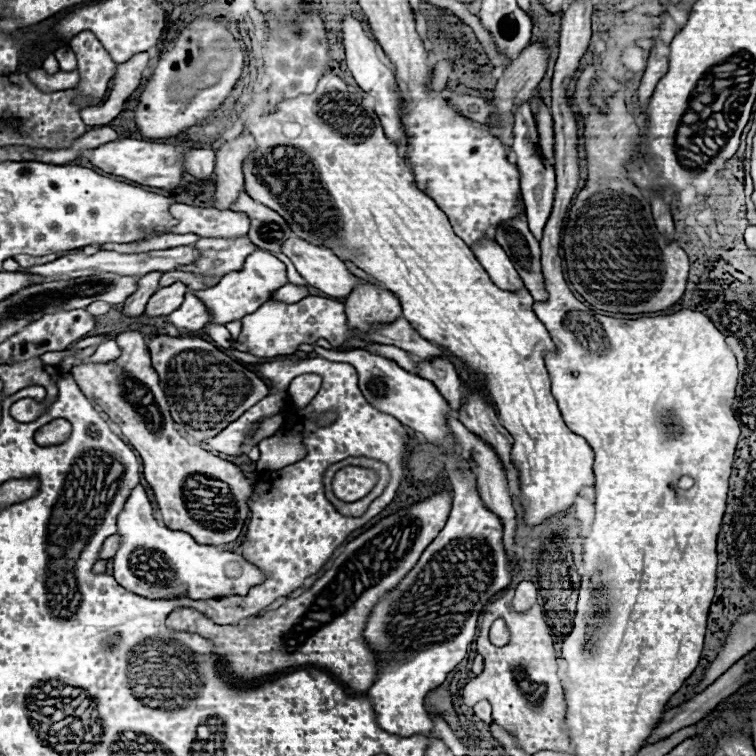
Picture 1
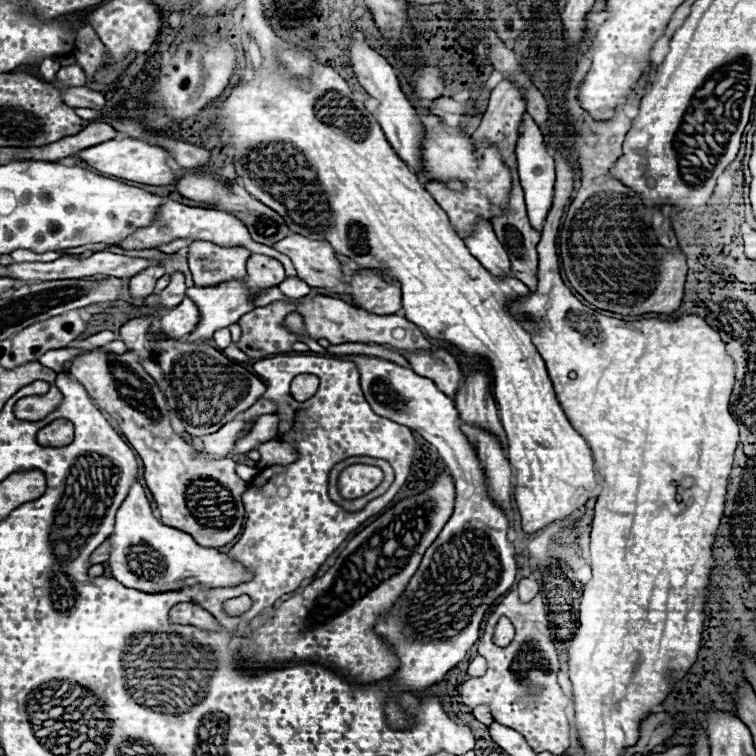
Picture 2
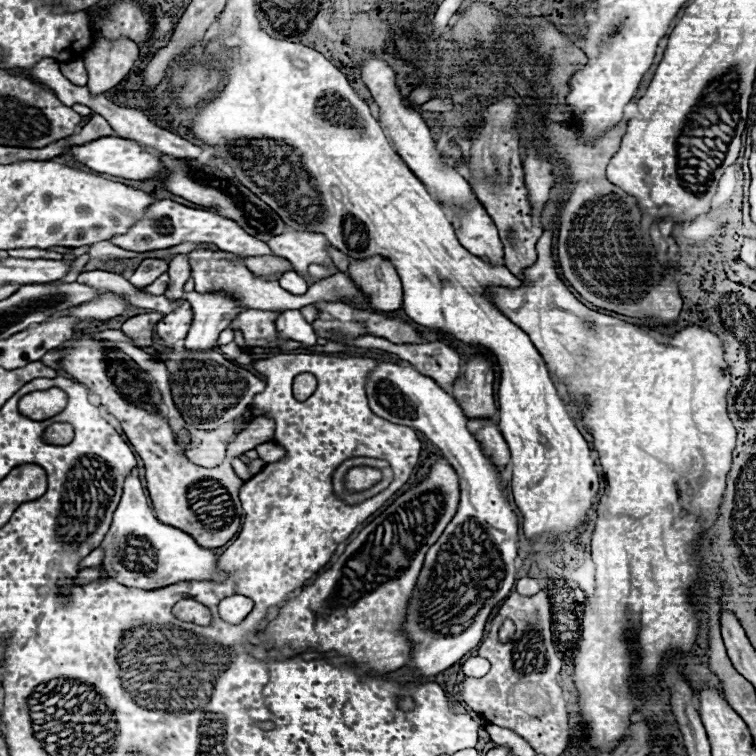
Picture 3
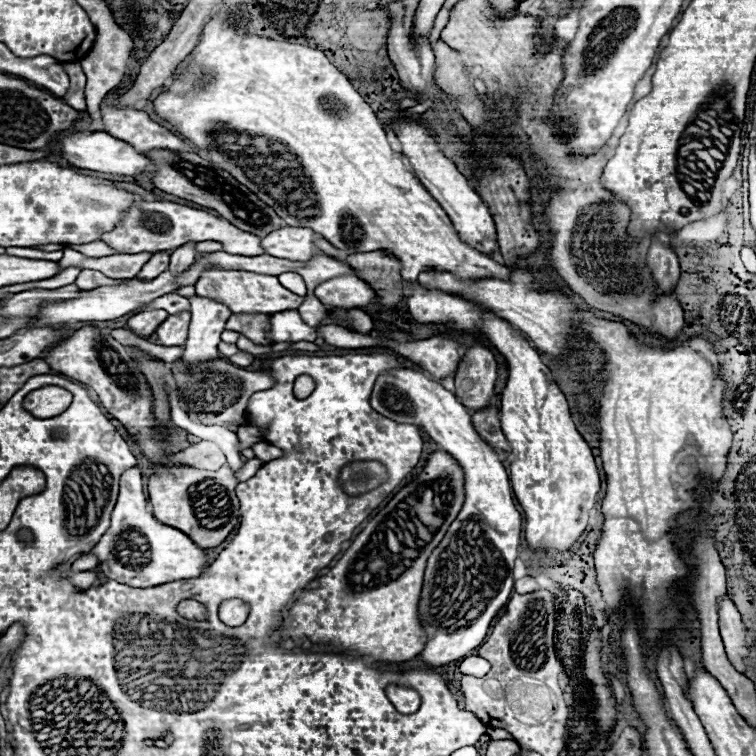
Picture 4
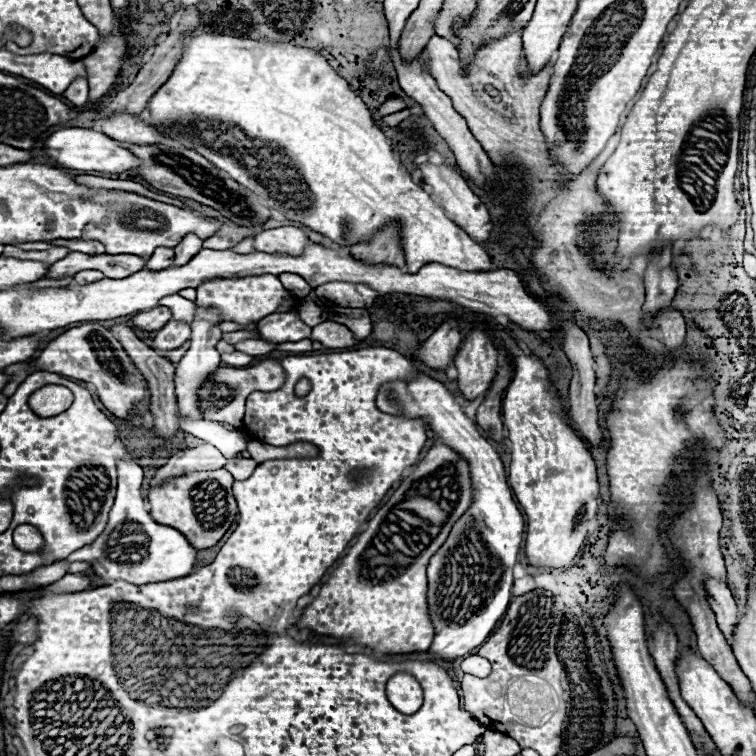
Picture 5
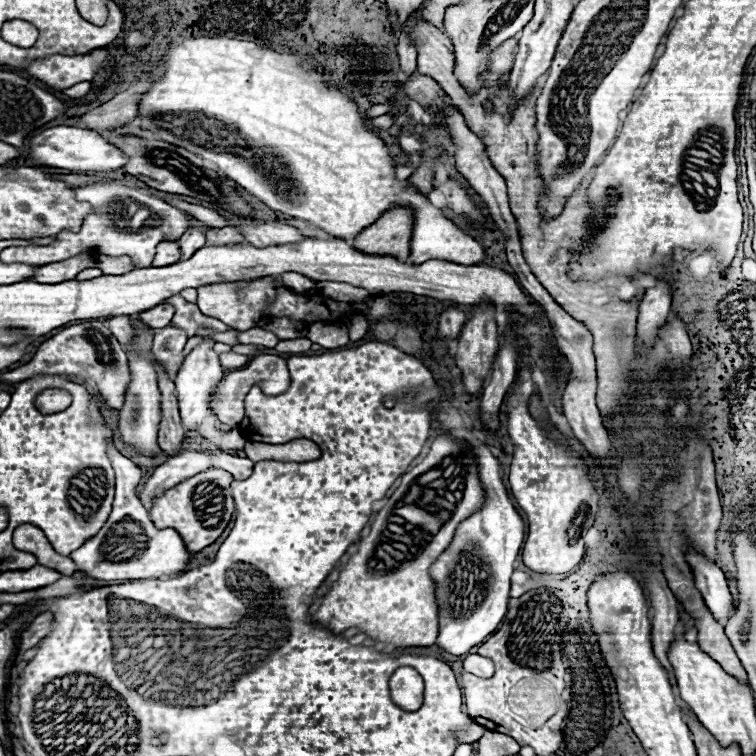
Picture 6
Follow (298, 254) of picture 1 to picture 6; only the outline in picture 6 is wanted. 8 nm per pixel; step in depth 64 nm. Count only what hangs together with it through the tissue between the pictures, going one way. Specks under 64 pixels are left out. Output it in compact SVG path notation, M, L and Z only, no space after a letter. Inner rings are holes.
M242 220L242 224L234 226L244 240L248 240L254 246L270 246L270 244L288 244L302 240L296 228L282 224L282 222L254 222L254 220Z

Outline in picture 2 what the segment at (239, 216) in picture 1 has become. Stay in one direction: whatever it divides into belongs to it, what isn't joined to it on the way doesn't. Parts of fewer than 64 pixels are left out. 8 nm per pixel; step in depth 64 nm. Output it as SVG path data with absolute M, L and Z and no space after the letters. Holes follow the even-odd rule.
M164 202L152 224L144 226L144 228L138 228L132 236L124 238L122 242L118 242L120 248L126 248L126 250L148 250L148 248L158 248L162 244L168 244L172 240L178 240L178 238L190 238L190 240L206 240L206 242L214 242L218 246L224 246L224 248L234 248L234 246L242 246L242 248L248 248L252 254L264 254L264 256L272 256L276 260L283 264L286 276L296 276L296 270L292 266L291 260L284 254L276 252L274 248L268 248L264 244L256 244L250 240L250 234L246 230L246 226L232 214L228 212L220 212L220 210L208 210L208 208L192 208L192 206L184 206L184 204L178 204L178 202Z

